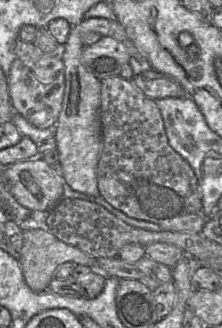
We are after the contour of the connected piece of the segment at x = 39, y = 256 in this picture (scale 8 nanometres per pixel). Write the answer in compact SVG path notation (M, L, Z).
M43 226L25 228L23 231L23 245L19 262L26 284L35 292L47 290L49 283L55 277L55 271L64 262L74 262L96 268L96 259L92 255L59 240Z

